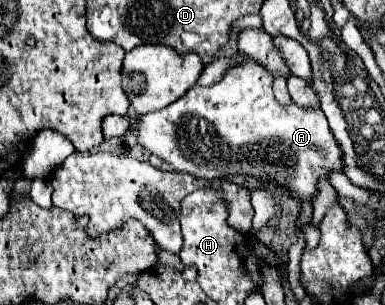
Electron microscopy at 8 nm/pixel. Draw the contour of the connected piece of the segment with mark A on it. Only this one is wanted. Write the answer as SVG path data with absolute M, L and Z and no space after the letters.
M246 57L244 63L238 63L238 65L234 65L234 67L228 67L226 75L224 75L218 83L214 83L214 85L210 85L210 87L194 85L184 97L180 97L178 101L174 101L174 103L168 105L166 109L154 111L154 113L146 113L146 115L140 115L140 117L132 117L134 121L132 121L132 125L130 125L130 131L136 135L138 143L140 143L146 151L150 151L152 155L156 155L156 157L164 159L166 163L170 163L170 165L174 167L174 171L190 173L190 175L194 175L194 177L198 177L198 179L208 179L208 181L212 181L212 179L230 179L230 177L234 177L234 175L250 175L250 177L256 177L256 179L262 177L262 179L276 181L276 183L288 187L294 197L314 199L314 195L316 195L316 191L318 191L318 189L316 189L318 177L320 177L322 173L328 175L328 173L332 173L334 169L342 169L342 153L340 153L340 149L338 149L334 137L330 135L330 127L328 127L328 121L326 121L322 109L302 109L302 107L298 107L298 105L290 105L290 107L278 105L278 101L274 99L274 93L272 93L272 81L274 81L272 75L270 75L262 65L258 65L254 59Z

